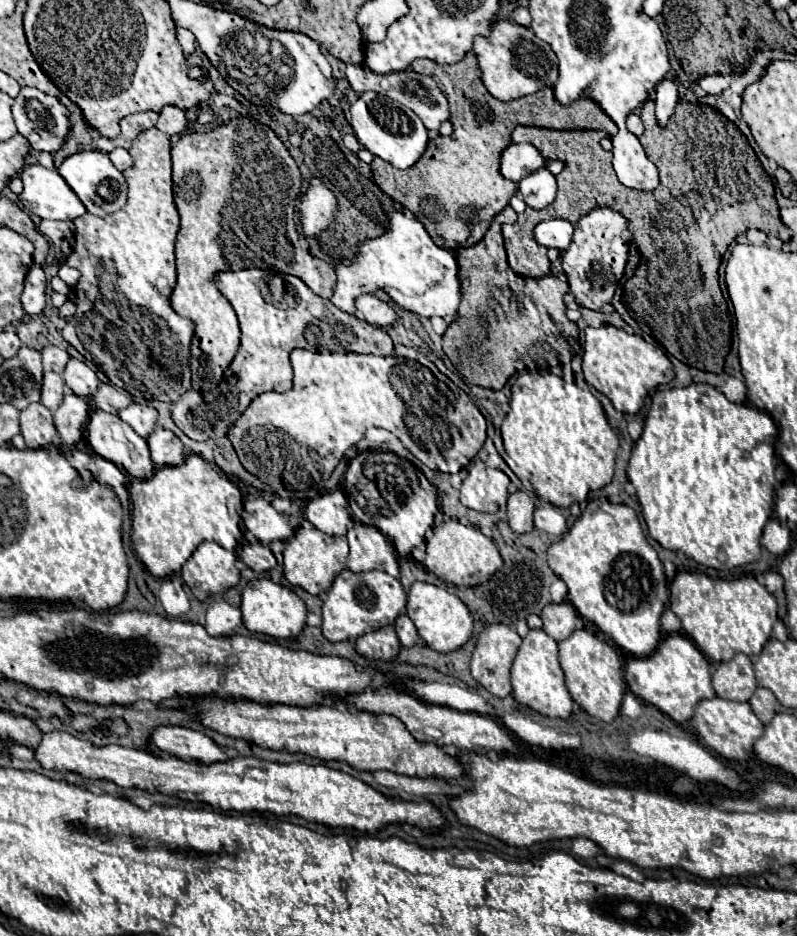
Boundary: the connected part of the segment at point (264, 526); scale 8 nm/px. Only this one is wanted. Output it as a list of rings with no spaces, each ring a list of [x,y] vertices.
[[[247,500],[243,506],[243,522],[247,530],[269,546],[273,540],[289,540],[293,536],[293,528],[285,514],[279,514],[267,500]]]

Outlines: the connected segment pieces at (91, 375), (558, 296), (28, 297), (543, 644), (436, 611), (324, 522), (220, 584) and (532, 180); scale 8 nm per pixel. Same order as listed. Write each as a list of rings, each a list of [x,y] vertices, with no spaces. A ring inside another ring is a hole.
[[[71,358],[67,362],[65,372],[63,372],[63,380],[83,400],[89,400],[99,384],[99,378],[95,376],[95,372],[85,362],[75,360],[75,358]]]
[[[503,272],[499,278],[491,282],[493,284],[491,318],[489,314],[487,316],[483,314],[481,306],[477,306],[475,300],[463,300],[457,318],[449,324],[447,332],[443,334],[445,356],[465,376],[469,384],[501,390],[513,374],[524,369],[527,371],[550,369],[553,365],[563,367],[562,377],[565,383],[574,382],[571,368],[572,354],[568,342],[571,342],[573,350],[579,348],[579,328],[576,323],[566,320],[565,317],[566,305],[563,296],[569,291],[568,283],[554,275],[539,280],[529,280],[522,276],[521,278],[527,281],[527,292],[531,297],[526,296],[529,294],[525,292],[525,300],[517,300],[509,288],[509,274],[505,278]],[[556,325],[563,335],[556,335],[554,341],[551,335],[557,334]]]
[[[37,264],[31,266],[31,270],[27,274],[21,302],[23,302],[25,312],[31,314],[31,316],[41,314],[43,308],[45,308],[45,302],[47,302],[47,294],[45,294],[45,274],[43,274],[43,268],[37,266]]]
[[[529,630],[529,634],[523,638],[523,644],[511,668],[511,684],[513,684],[513,698],[519,704],[529,706],[549,718],[567,720],[571,716],[573,700],[565,688],[563,670],[557,660],[557,642],[543,630]]]
[[[415,582],[411,586],[407,594],[407,616],[413,620],[419,636],[427,642],[427,646],[437,652],[459,650],[473,634],[473,618],[467,606],[455,594],[433,584]]]
[[[341,490],[324,493],[308,501],[305,518],[329,536],[345,536],[345,532],[354,526],[347,497]]]
[[[203,542],[185,562],[181,570],[183,582],[197,600],[207,600],[211,594],[221,594],[239,582],[235,568],[237,556],[215,542]]]
[[[541,168],[519,182],[519,192],[525,204],[535,210],[547,208],[555,200],[555,190],[555,176],[547,168]]]

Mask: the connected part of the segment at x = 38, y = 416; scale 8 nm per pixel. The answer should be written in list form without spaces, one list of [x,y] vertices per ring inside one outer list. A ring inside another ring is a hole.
[[[29,404],[21,410],[21,434],[27,448],[43,448],[53,444],[57,430],[53,426],[53,416],[43,404]]]

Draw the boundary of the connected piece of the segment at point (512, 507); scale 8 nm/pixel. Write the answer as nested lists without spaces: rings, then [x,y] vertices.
[[[513,492],[507,500],[507,516],[509,516],[509,526],[513,532],[517,534],[525,534],[531,532],[533,526],[533,510],[535,510],[535,502],[527,492]]]

